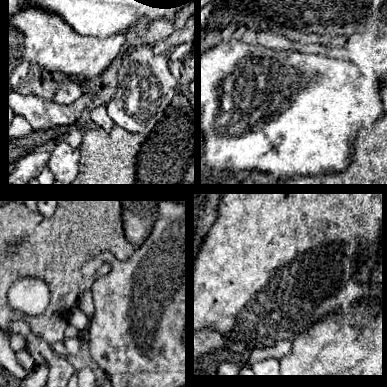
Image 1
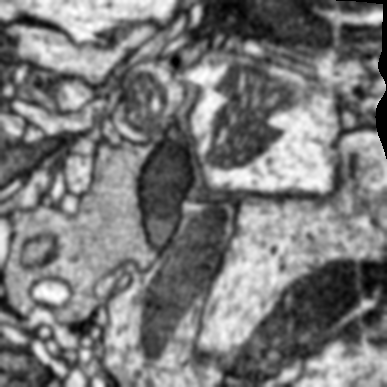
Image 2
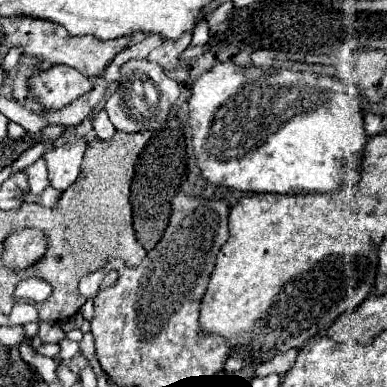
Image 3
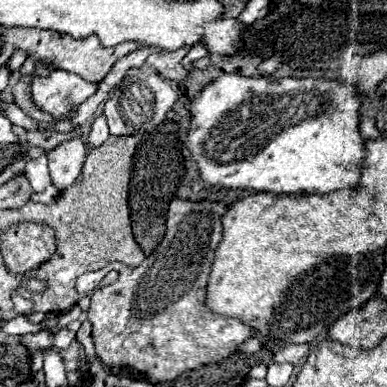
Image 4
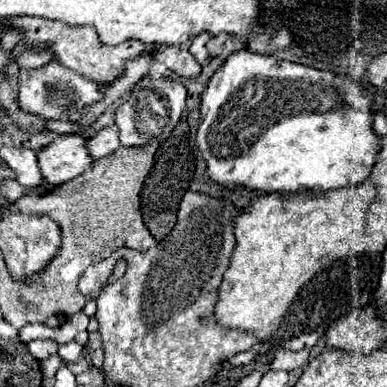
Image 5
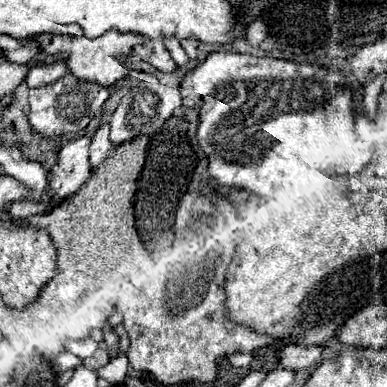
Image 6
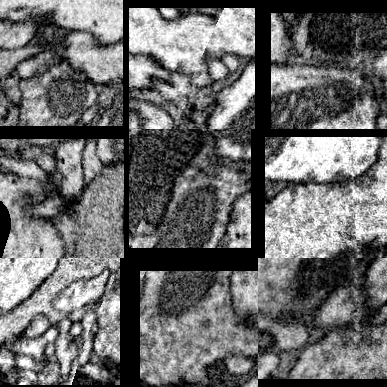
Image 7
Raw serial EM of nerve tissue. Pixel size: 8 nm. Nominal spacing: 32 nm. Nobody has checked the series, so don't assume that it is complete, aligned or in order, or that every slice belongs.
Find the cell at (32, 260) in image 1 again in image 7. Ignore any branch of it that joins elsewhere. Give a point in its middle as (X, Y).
(95, 236)

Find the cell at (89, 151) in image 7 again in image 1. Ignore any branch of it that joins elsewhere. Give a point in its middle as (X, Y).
(99, 116)

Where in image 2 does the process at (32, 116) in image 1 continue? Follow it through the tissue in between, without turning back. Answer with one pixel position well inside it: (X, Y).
(53, 125)

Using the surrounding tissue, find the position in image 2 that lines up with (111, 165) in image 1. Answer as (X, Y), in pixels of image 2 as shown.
(120, 173)

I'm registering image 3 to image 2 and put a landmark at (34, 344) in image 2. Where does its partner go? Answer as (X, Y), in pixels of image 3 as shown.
(17, 341)

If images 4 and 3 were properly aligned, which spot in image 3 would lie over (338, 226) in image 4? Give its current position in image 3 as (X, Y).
(336, 226)

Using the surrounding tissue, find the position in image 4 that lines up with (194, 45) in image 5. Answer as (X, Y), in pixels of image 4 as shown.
(187, 59)

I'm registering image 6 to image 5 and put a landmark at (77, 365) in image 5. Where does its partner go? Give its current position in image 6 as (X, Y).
(96, 359)

